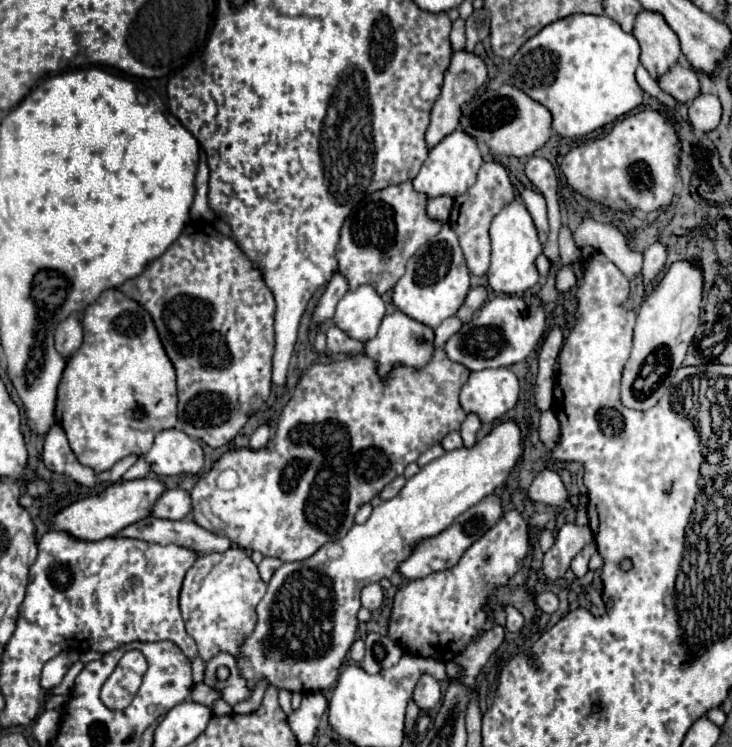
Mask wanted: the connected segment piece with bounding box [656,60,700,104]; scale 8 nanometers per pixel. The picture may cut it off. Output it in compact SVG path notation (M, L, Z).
M680 60L674 66L670 66L670 70L664 76L660 76L656 82L666 94L674 96L678 102L688 104L692 96L700 94L700 82L696 72L688 68L686 62L680 62Z

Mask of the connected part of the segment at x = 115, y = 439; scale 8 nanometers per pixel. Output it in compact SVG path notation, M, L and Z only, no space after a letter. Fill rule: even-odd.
M112 288L102 292L96 302L84 310L82 326L84 342L68 358L58 386L56 422L64 428L78 462L100 474L110 470L124 456L146 454L158 432L176 426L176 372L148 312L134 300L128 300L120 290Z

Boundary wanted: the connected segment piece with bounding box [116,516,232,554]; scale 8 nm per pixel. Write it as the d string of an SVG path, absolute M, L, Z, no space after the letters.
M148 516L136 524L126 526L116 536L122 538L138 538L154 544L180 544L184 548L192 548L198 554L208 552L226 552L232 542L222 534L214 534L192 522L184 520L162 520L156 516Z

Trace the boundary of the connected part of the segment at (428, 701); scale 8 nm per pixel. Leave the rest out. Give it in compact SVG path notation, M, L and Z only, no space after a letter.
M430 674L420 676L420 680L416 684L416 690L412 694L412 700L418 704L418 708L422 712L428 712L440 702L440 698L442 698L442 690L440 690L438 680L432 678Z

